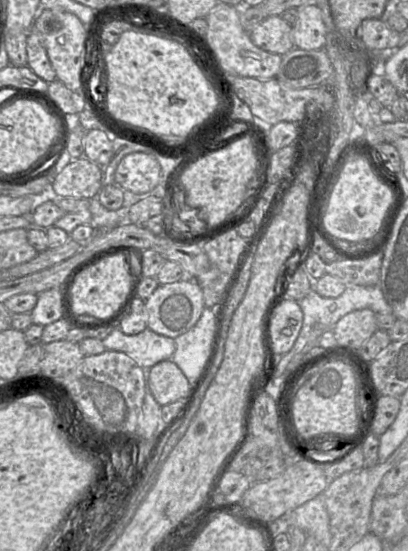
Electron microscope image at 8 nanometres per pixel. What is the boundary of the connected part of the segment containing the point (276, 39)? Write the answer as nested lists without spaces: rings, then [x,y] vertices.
[[[268,16],[249,35],[257,47],[283,56],[295,48],[292,28],[281,16]]]

